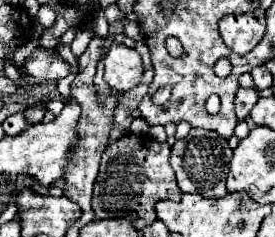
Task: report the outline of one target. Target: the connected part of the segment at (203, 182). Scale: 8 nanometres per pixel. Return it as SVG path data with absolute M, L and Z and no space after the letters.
M192 128L190 134L182 140L176 140L172 144L172 158L170 164L176 172L176 182L182 192L196 192L204 198L222 198L226 196L226 178L228 178L228 166L232 160L232 150L224 138L210 130Z

